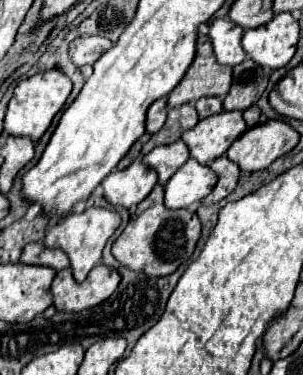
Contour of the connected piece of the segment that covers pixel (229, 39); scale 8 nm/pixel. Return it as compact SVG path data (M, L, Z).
M215 19L209 25L209 39L213 43L213 53L217 63L235 67L245 61L245 51L241 47L243 29L229 19Z

